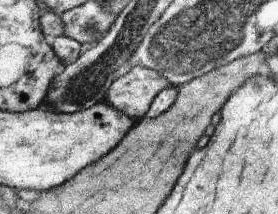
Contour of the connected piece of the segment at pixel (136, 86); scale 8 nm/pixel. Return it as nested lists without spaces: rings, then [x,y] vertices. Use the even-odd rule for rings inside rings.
[[[135,66],[124,76],[111,83],[106,102],[134,120],[145,117],[149,106],[169,86],[167,77],[156,70]]]

